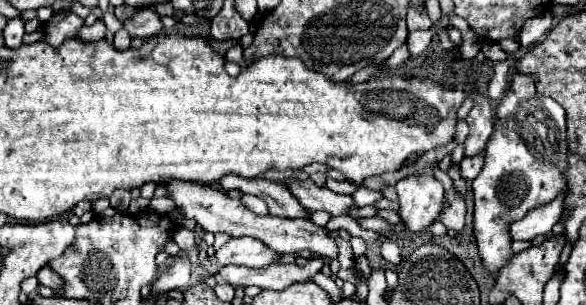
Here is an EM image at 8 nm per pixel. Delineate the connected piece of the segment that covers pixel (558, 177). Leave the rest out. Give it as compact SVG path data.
M515 71L509 89L497 103L497 123L487 141L485 165L473 181L473 235L483 267L495 275L503 265L513 259L509 225L519 221L537 205L567 195L569 185L565 181L567 169L567 127L565 109L535 91L533 75Z

